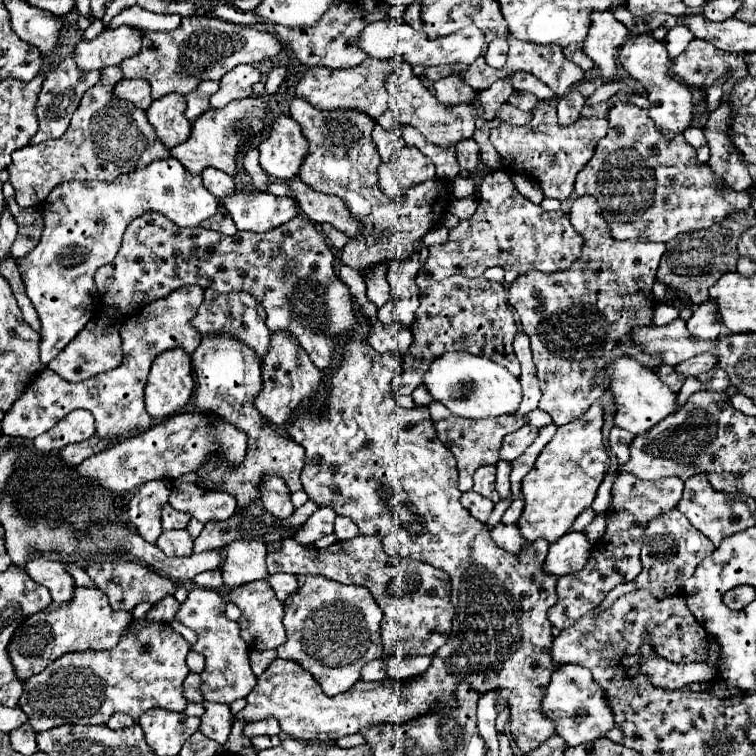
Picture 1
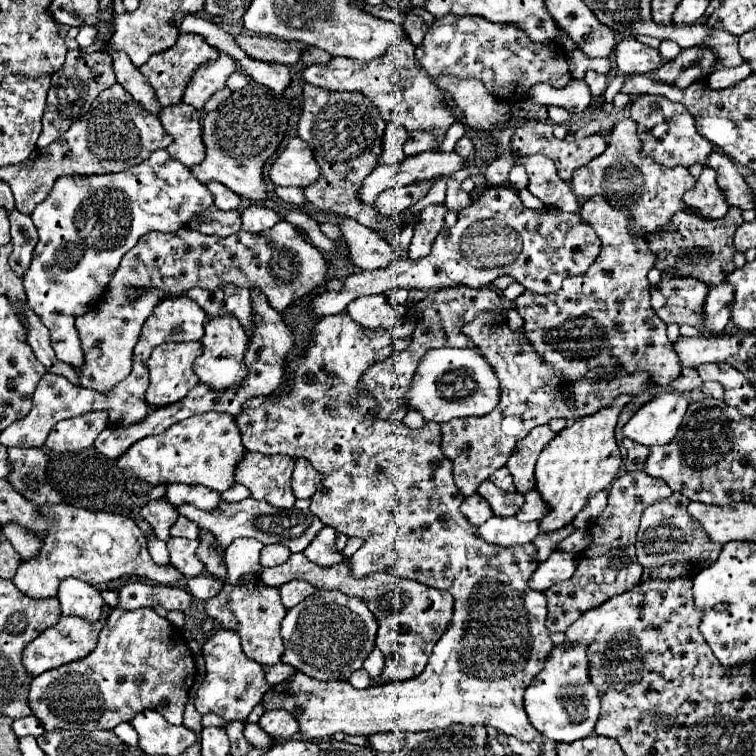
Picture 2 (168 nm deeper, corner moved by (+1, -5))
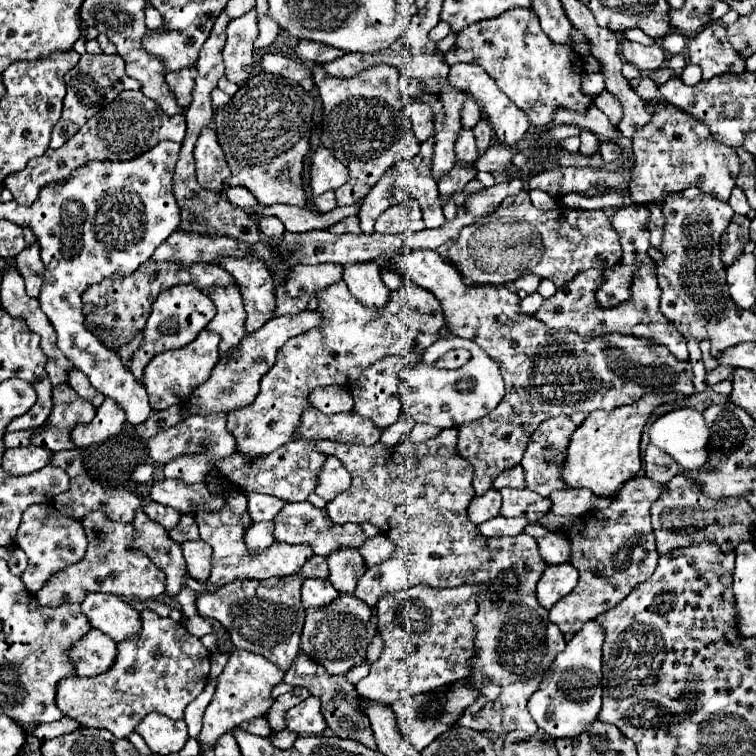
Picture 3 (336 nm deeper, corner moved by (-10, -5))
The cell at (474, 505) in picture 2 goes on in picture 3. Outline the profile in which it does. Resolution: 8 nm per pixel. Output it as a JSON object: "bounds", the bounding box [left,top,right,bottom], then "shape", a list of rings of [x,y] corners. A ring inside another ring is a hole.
{"bounds":[468,488,500,524],"shape":[[[496,488],[488,490],[484,496],[476,496],[468,506],[468,518],[474,524],[484,524],[490,518],[496,518],[500,510],[500,494]]]}

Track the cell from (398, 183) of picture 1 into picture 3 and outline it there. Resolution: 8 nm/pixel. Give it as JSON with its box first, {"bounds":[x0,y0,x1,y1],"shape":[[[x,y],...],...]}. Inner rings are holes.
{"bounds":[374,198,424,234],"shape":[[[408,198],[400,204],[390,206],[388,210],[384,210],[376,224],[374,230],[380,234],[398,234],[398,232],[416,232],[416,230],[424,230],[424,222],[422,222],[422,212],[420,206],[414,198]]]}

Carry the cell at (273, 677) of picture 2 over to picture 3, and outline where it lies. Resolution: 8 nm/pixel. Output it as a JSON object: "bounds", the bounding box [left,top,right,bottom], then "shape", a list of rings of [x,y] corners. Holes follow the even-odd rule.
{"bounds":[284,654,376,750],"shape":[[[298,654],[296,658],[296,664],[290,666],[290,670],[286,672],[284,676],[284,682],[290,684],[290,686],[302,686],[302,688],[308,688],[314,696],[318,696],[324,704],[326,704],[326,722],[328,726],[334,730],[336,736],[340,738],[352,738],[352,740],[358,740],[362,742],[364,746],[376,750],[376,744],[374,744],[374,734],[370,730],[370,720],[366,718],[364,712],[356,710],[356,688],[344,678],[344,676],[332,676],[324,670],[324,666],[316,666],[316,662],[312,662],[310,658],[304,658],[302,654]]]}

